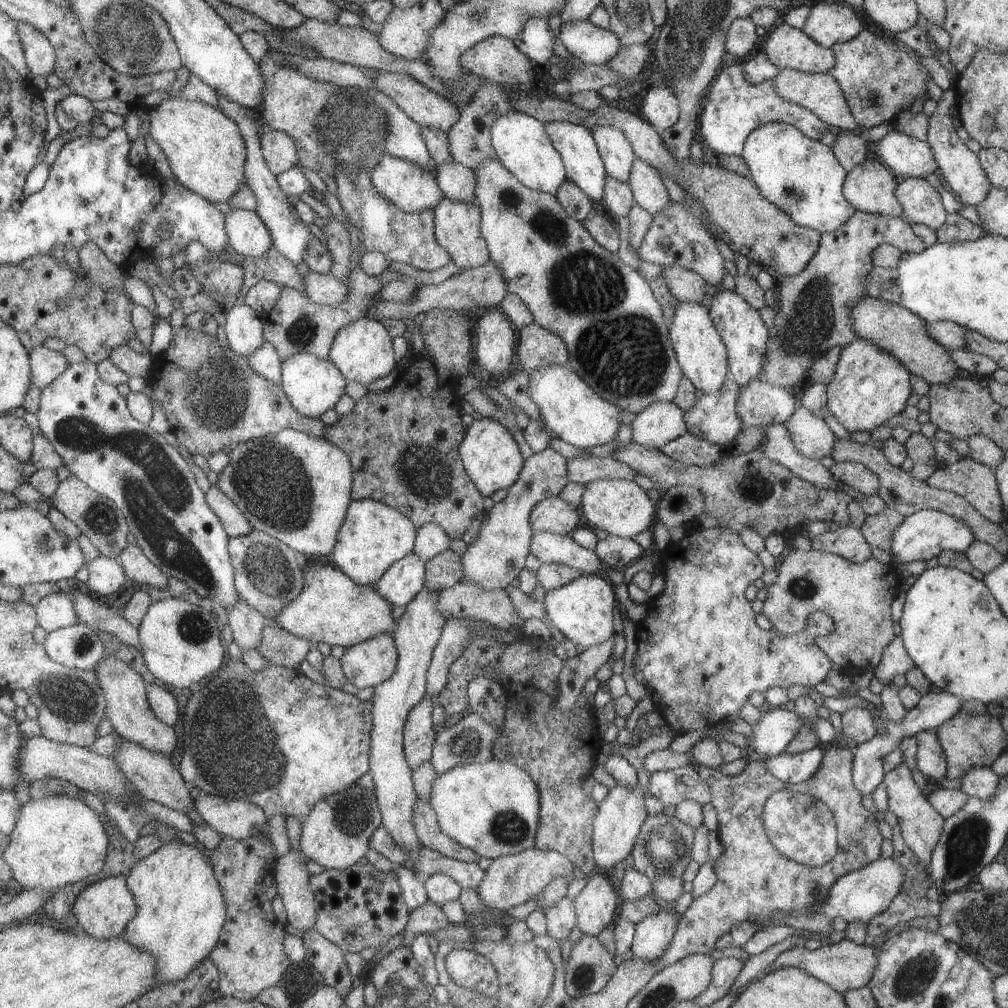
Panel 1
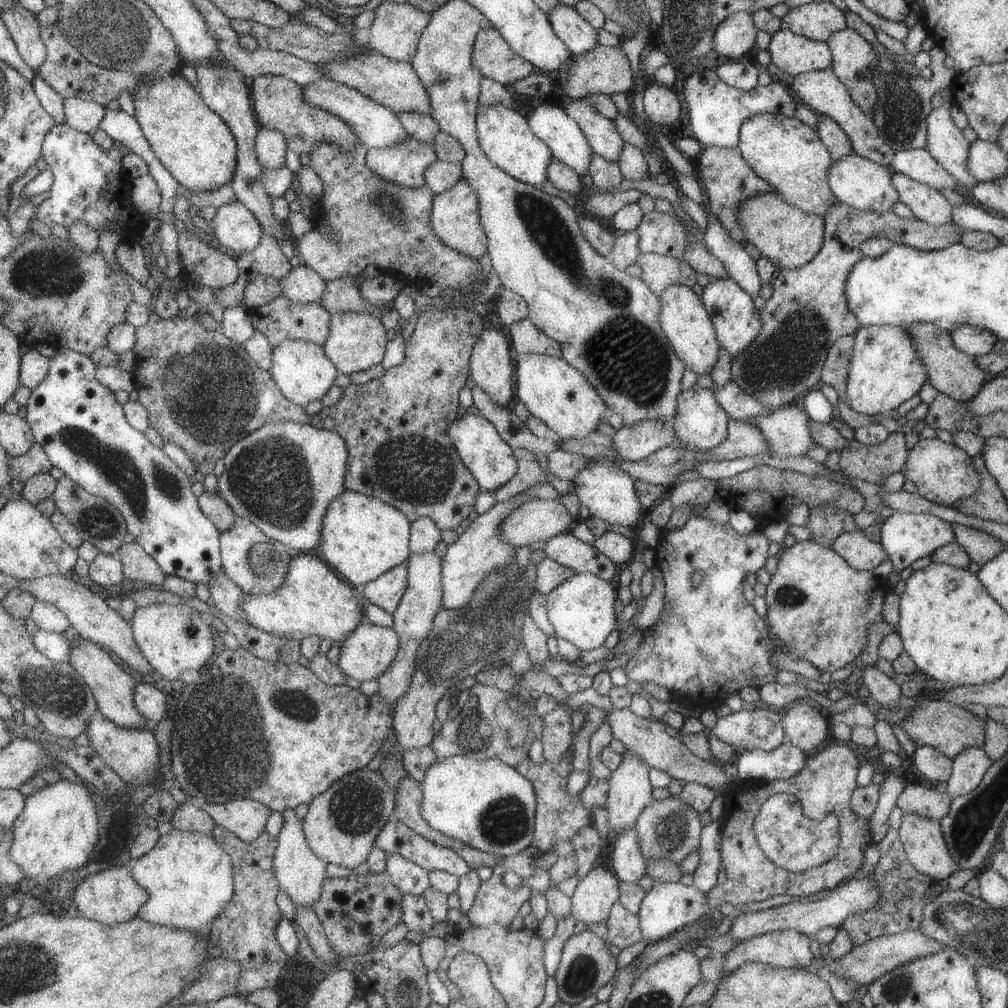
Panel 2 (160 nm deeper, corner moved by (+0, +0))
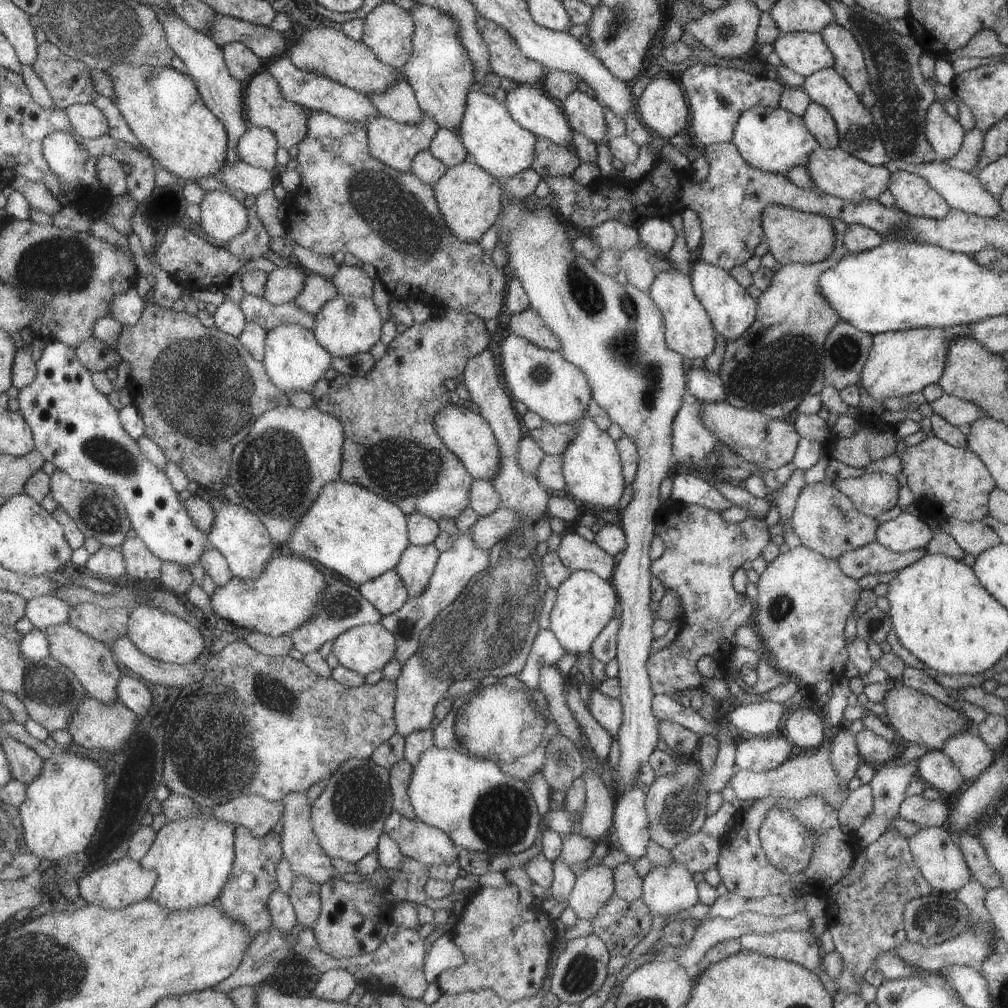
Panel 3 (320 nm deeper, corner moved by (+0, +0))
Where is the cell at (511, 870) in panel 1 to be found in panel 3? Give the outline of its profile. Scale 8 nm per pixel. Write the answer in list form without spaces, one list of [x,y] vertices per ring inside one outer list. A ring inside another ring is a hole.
[[[510,884],[508,888],[496,889],[493,887],[478,887],[469,892],[463,902],[462,913],[459,916],[455,916],[456,923],[454,924],[451,933],[449,936],[452,938],[452,941],[455,943],[455,946],[463,953],[464,961],[463,964],[460,964],[454,969],[445,969],[442,970],[435,980],[439,990],[442,993],[447,995],[458,995],[459,993],[465,991],[478,991],[479,989],[491,989],[493,993],[505,1000],[509,999],[510,1001],[519,1000],[522,998],[527,998],[533,996],[537,990],[541,989],[541,984],[543,984],[543,979],[546,976],[547,972],[547,963],[550,958],[550,954],[555,946],[557,941],[557,933],[552,923],[553,917],[546,911],[545,907],[539,906],[537,903],[534,903],[531,906],[525,906],[519,902],[518,888],[513,884]]]

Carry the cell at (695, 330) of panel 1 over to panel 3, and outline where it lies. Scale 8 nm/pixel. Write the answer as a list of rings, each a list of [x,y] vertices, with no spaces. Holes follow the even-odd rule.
[[[671,267],[658,272],[648,286],[651,302],[659,309],[664,322],[664,341],[682,358],[704,358],[714,349],[716,330],[713,328],[705,309],[694,295],[690,276]]]

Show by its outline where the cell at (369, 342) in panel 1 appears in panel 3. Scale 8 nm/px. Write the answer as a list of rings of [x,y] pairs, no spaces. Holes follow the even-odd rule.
[[[335,295],[314,314],[313,334],[317,342],[333,357],[345,358],[368,352],[380,340],[382,316],[371,297]]]

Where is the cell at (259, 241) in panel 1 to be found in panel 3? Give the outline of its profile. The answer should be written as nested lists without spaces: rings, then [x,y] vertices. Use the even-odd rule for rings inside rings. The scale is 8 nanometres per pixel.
[[[205,191],[198,206],[201,228],[217,242],[227,242],[246,229],[248,216],[245,206],[226,191]]]

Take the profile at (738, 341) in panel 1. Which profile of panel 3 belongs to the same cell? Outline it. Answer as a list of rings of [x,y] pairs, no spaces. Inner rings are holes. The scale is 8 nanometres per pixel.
[[[694,257],[690,264],[690,281],[694,295],[705,309],[713,328],[727,341],[739,338],[754,321],[757,303],[747,293],[746,288],[729,275],[729,271]]]

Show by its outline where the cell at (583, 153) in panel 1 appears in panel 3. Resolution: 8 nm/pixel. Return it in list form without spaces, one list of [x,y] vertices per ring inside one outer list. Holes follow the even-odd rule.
[[[515,83],[504,100],[509,116],[536,137],[565,146],[572,142],[572,128],[561,108],[545,94],[540,85]]]

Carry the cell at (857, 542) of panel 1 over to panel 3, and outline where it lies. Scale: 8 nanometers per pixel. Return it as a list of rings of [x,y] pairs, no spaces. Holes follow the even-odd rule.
[[[873,541],[854,551],[845,551],[836,561],[845,576],[858,581],[866,574],[896,573],[925,554],[923,547],[894,553]]]

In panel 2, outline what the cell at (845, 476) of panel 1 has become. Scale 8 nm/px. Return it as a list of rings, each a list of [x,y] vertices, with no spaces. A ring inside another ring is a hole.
[[[903,432],[889,433],[883,442],[874,445],[860,443],[855,438],[849,442],[849,447],[840,450],[839,467],[851,478],[877,485],[883,477],[904,467],[908,450]]]

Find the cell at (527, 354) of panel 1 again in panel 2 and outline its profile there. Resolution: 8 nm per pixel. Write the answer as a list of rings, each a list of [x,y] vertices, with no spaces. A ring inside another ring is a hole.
[[[527,317],[509,325],[509,338],[517,354],[537,353],[556,359],[562,358],[559,344],[543,334]]]

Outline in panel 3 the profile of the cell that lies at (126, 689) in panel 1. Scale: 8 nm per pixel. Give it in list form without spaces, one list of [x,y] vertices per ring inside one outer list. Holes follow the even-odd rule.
[[[69,622],[45,627],[41,632],[49,643],[49,656],[59,661],[59,664],[68,668],[76,676],[87,695],[95,697],[102,703],[116,700],[115,685],[122,673],[117,669],[115,656],[109,648],[102,642],[87,636]]]

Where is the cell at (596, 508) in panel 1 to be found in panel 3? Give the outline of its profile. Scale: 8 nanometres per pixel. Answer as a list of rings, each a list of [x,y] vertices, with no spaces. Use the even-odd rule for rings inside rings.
[[[587,414],[580,416],[571,426],[575,434],[560,454],[560,469],[567,496],[596,508],[603,506],[608,510],[618,511],[616,506],[625,486],[615,441],[606,431],[600,430]]]

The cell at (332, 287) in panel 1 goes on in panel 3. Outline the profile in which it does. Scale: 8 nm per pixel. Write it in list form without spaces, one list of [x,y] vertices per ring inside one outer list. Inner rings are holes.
[[[276,267],[266,274],[261,297],[272,305],[292,302],[298,290],[301,290],[307,274],[303,267]]]

